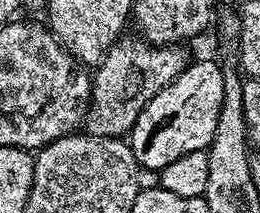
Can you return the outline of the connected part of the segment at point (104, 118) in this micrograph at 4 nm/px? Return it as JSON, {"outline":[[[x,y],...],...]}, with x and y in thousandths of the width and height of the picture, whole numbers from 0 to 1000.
{"outline":[[[473,174],[431,207],[354,352],[327,610],[419,653],[496,638],[523,549],[538,549],[569,474],[585,474],[600,437],[627,427],[719,315],[715,230],[700,211],[596,211],[542,174]]]}

